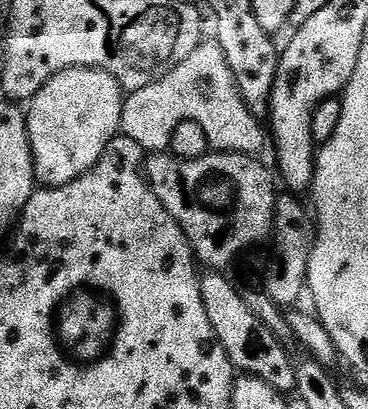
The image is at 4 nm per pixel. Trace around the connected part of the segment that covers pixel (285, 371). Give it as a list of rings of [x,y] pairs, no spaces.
[[[201,274],[200,292],[202,305],[206,305],[206,317],[210,317],[210,325],[214,325],[214,333],[222,349],[226,349],[233,368],[237,372],[253,375],[274,385],[281,393],[295,392],[296,363],[288,356],[289,348],[281,344],[278,337],[255,316],[241,295],[241,288],[235,287],[224,275],[227,274]]]

